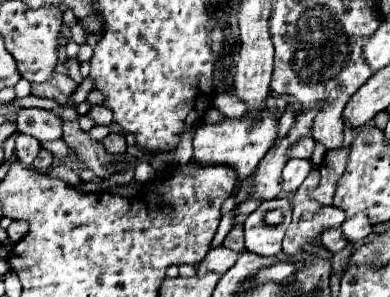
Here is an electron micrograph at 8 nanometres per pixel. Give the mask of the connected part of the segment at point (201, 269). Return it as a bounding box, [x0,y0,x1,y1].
[198,247,240,277]

